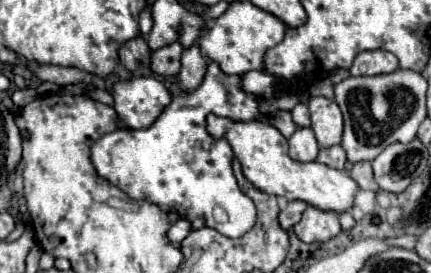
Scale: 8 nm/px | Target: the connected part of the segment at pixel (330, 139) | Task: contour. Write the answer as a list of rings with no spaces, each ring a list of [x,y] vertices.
[[[310,98],[310,128],[316,134],[320,148],[332,148],[342,140],[342,112],[334,100]]]

